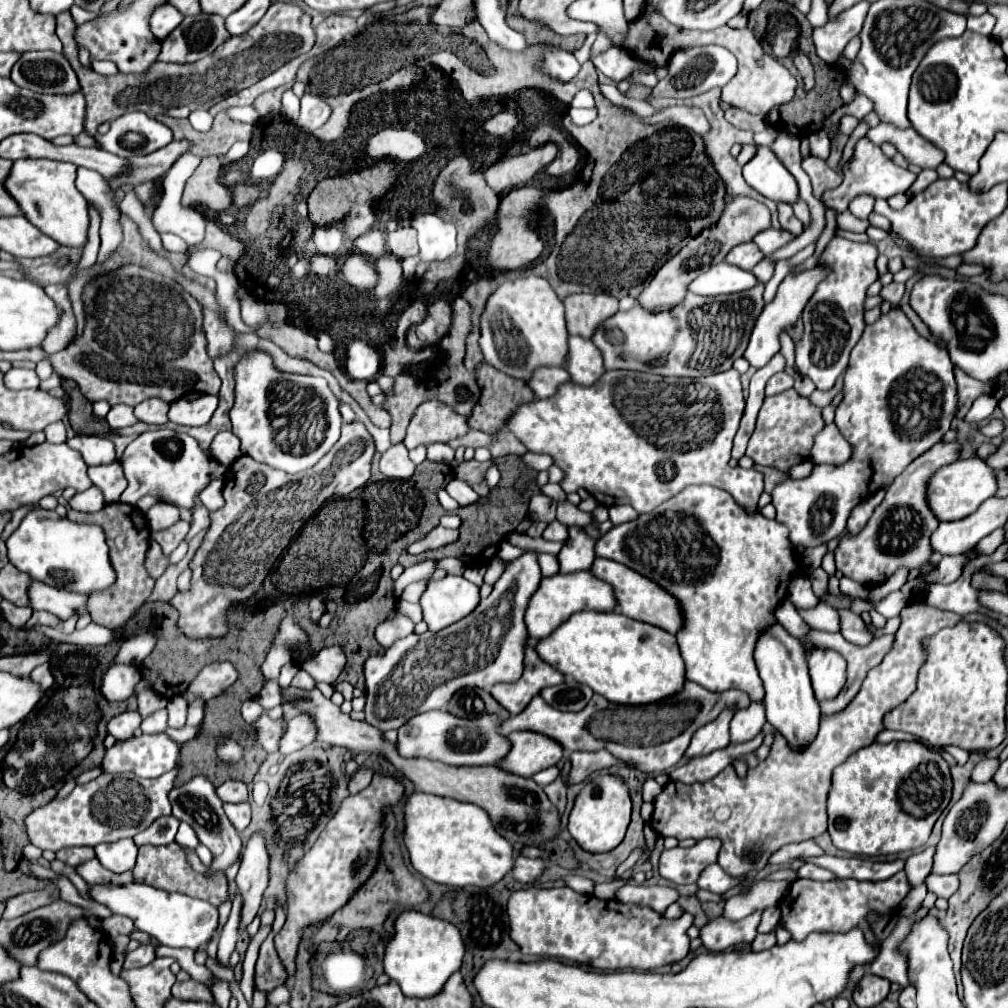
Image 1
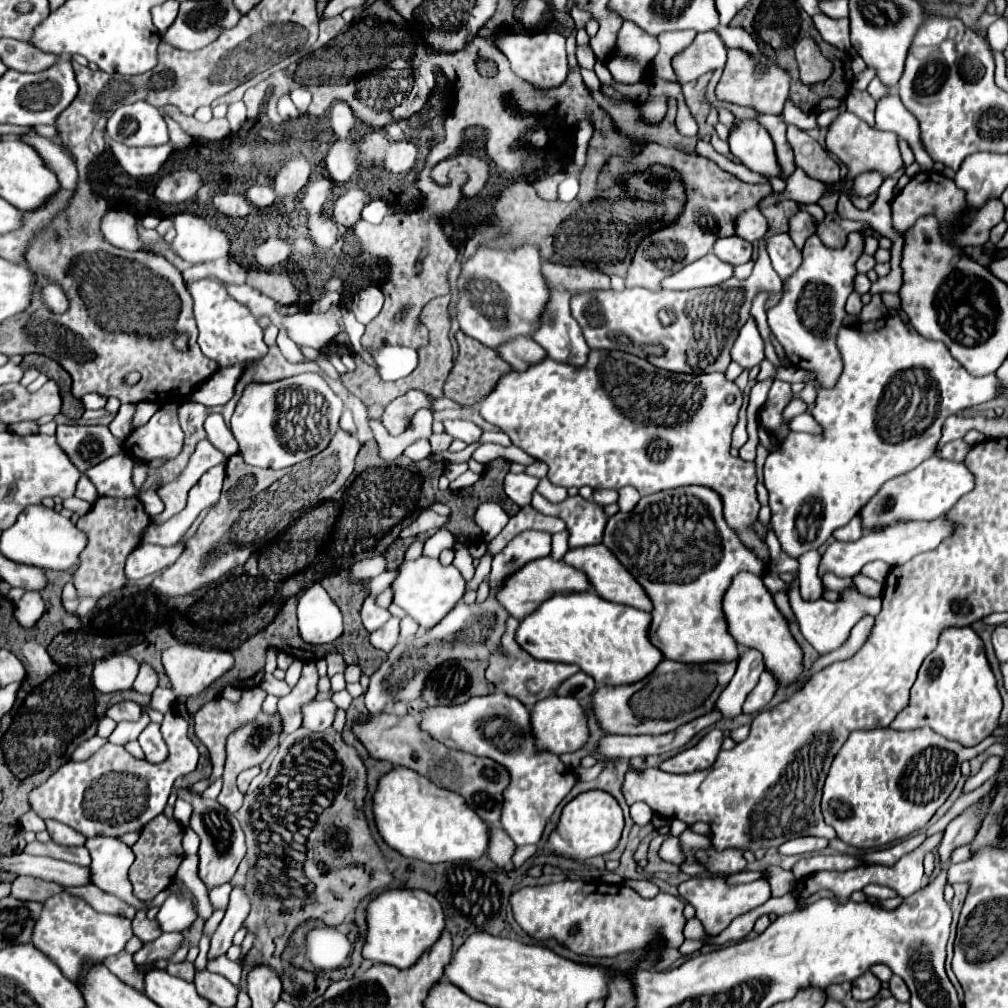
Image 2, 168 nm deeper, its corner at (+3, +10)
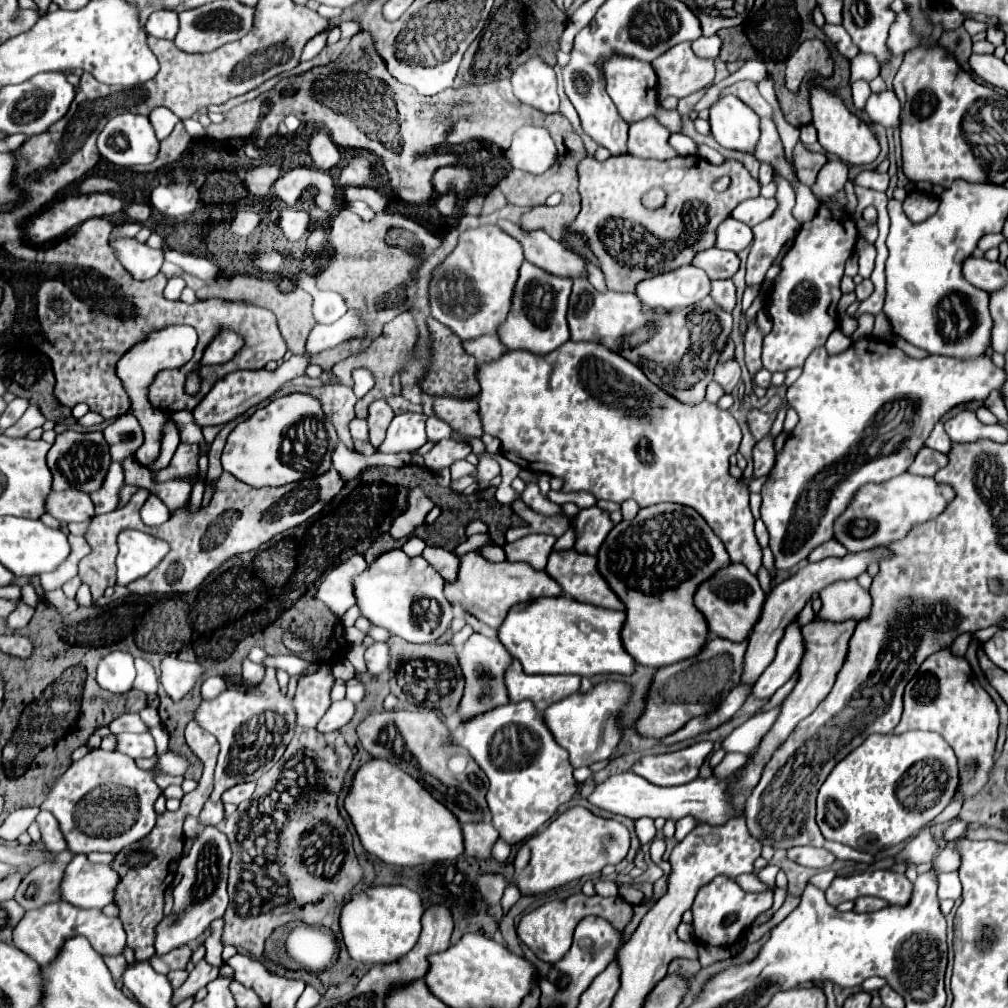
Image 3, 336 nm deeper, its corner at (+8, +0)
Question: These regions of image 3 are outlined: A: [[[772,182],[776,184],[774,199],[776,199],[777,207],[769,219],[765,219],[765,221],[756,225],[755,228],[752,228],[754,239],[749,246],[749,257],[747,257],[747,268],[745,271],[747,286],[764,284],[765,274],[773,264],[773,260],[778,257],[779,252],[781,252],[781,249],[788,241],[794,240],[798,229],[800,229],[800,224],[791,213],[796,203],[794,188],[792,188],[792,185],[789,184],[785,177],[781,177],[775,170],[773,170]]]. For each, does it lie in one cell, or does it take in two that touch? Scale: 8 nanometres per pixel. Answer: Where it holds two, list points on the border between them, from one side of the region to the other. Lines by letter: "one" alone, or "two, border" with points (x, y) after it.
A: one

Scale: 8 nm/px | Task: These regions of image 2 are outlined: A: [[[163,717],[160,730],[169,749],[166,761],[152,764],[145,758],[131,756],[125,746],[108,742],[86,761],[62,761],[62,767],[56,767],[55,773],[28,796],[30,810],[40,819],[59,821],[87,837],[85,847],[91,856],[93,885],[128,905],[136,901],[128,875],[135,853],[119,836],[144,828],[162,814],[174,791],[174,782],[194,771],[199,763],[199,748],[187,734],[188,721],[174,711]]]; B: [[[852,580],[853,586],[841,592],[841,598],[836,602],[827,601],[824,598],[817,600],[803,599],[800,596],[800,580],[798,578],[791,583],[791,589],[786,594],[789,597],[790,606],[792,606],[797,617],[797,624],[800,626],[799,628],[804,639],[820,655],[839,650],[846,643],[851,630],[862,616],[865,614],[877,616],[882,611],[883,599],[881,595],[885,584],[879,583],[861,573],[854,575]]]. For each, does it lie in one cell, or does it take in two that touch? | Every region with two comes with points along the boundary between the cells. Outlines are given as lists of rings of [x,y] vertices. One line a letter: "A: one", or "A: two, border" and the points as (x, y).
A: two, border (118, 837), (97, 835), (87, 838)
B: two, border (853, 586), (868, 596), (880, 596)

